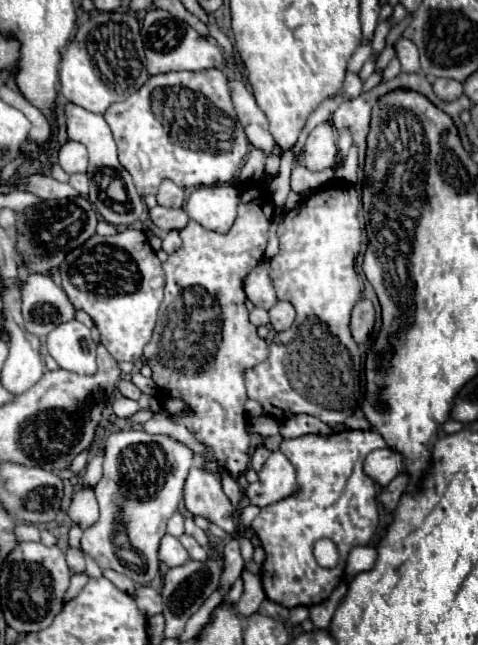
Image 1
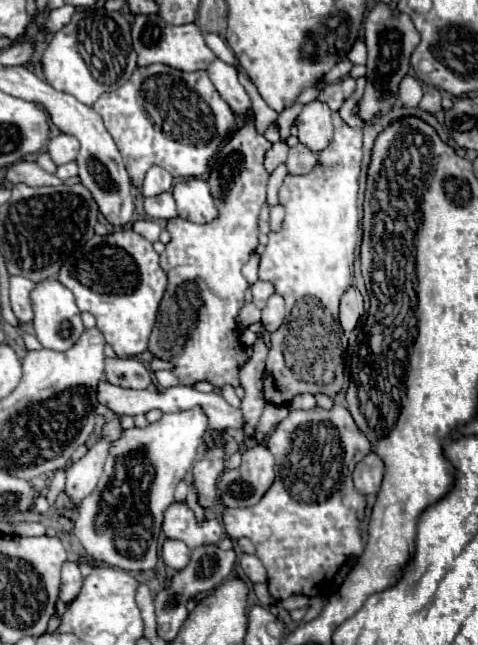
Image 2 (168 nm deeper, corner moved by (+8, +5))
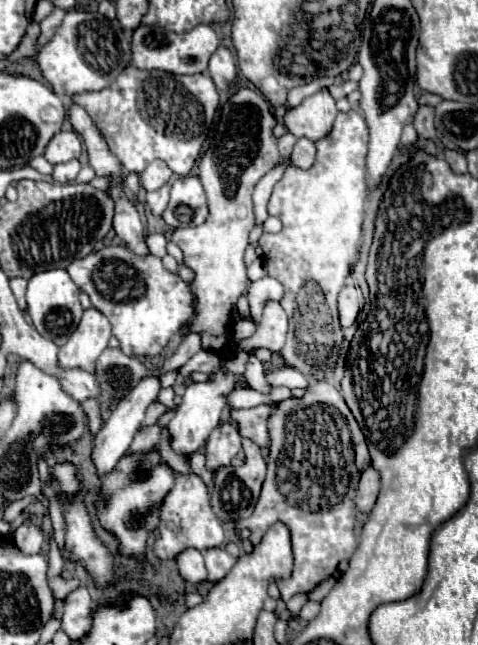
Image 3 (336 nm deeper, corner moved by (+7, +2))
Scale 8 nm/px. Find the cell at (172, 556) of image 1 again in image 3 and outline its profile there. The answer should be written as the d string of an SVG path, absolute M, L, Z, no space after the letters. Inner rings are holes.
M185 549L175 557L175 563L179 567L179 573L185 581L191 583L199 583L207 579L207 571L205 571L205 563L203 563L203 555L197 549Z

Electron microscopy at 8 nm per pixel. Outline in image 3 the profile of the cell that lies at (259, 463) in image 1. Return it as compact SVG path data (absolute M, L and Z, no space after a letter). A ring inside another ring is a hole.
M263 277L253 281L249 287L249 305L251 305L251 321L255 325L261 323L261 313L267 301L279 301L283 297L283 285L273 277Z

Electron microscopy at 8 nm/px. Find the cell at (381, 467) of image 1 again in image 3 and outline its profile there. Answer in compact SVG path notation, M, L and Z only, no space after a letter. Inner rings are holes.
M367 467L361 473L359 479L359 487L357 487L357 497L355 497L355 505L359 507L359 511L369 513L377 501L379 495L379 473L373 467Z

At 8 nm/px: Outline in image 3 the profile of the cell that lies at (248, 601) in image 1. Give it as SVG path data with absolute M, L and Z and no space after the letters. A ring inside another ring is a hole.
M233 423L219 425L207 439L205 445L205 457L207 457L207 469L211 473L217 473L217 469L227 467L231 459L241 451L241 435Z

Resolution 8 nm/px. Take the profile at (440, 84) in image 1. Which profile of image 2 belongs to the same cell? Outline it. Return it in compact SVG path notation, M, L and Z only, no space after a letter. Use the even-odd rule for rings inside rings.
M430 88L430 90L426 90L424 98L420 100L420 108L426 110L426 112L430 112L430 114L438 114L442 110L442 104L440 102L442 102L440 92L436 88Z

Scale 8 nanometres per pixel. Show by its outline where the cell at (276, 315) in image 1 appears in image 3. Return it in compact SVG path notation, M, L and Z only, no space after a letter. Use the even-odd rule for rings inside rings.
M269 301L265 305L261 325L257 327L255 335L249 339L251 347L265 347L277 353L285 343L287 323L289 321L287 321L287 313L283 311L283 307L277 301Z

